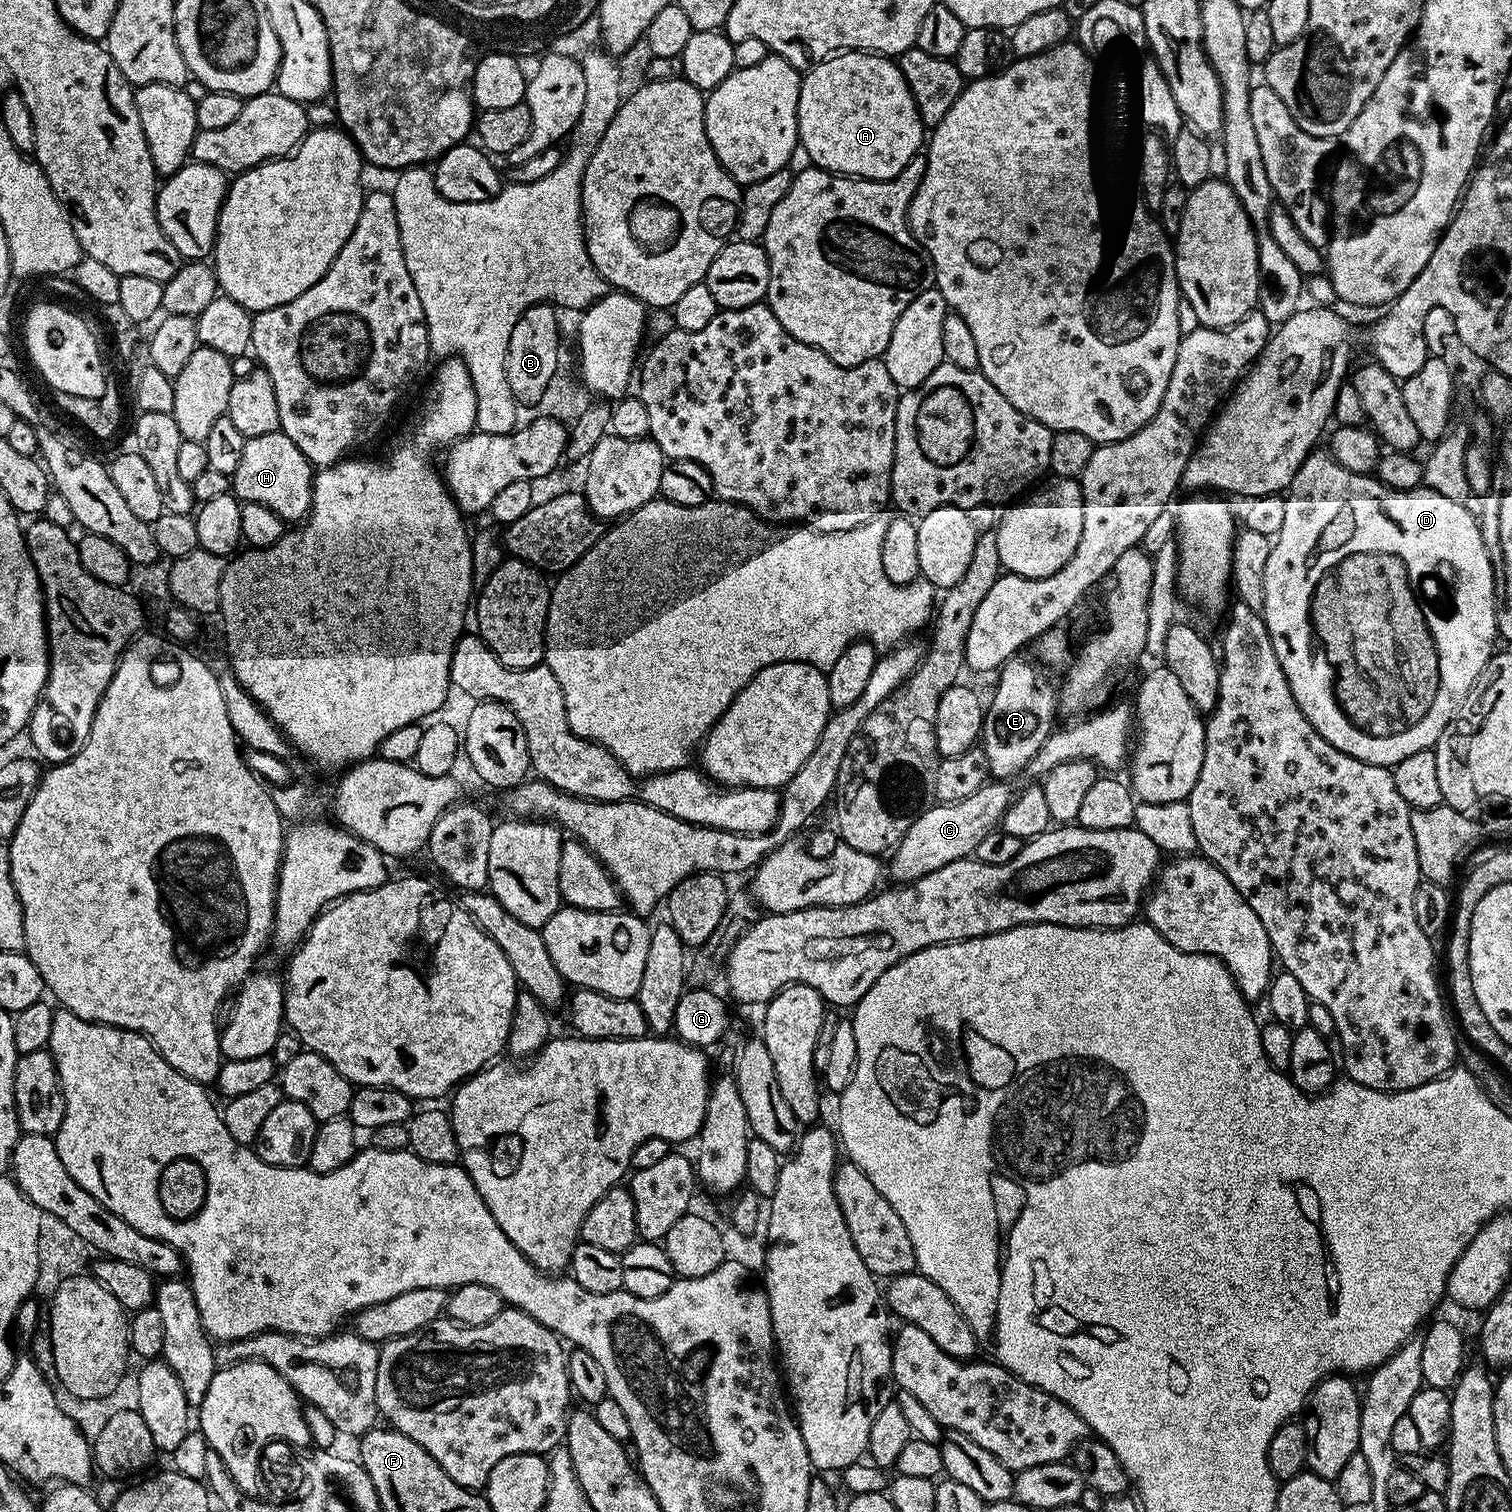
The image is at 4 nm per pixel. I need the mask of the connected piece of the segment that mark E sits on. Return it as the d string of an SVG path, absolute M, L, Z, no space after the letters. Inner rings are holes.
M1010 659L999 669L1000 681L996 684L992 701L987 701L984 714L982 747L989 773L1000 782L1011 781L1011 776L1027 769L1034 754L1042 750L1042 746L1052 735L1057 723L1056 716L1058 717L1057 685L1052 685L1051 678L1043 672L1045 669L1035 659L1020 659Z

